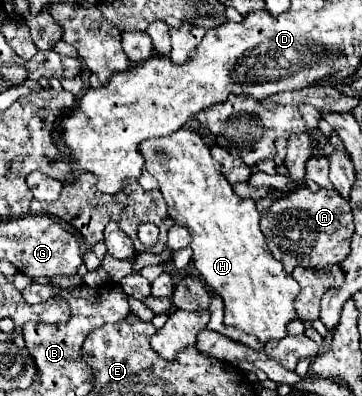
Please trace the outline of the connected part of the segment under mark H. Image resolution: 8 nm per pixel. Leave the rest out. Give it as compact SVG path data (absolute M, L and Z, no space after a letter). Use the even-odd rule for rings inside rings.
M180 129L180 131L172 133L170 137L164 137L164 139L146 139L146 141L140 145L140 153L142 153L144 159L146 159L146 169L148 169L148 173L150 173L150 175L158 181L158 185L160 185L160 191L162 191L166 203L168 203L168 213L170 213L170 217L172 217L178 225L186 227L186 229L190 231L190 235L192 235L192 245L190 245L190 247L192 247L192 251L194 251L194 255L192 255L194 267L196 267L198 273L202 275L204 283L206 283L214 293L218 293L218 295L222 297L222 301L224 301L224 325L226 325L226 327L238 327L238 329L242 329L244 333L254 335L262 345L266 345L270 339L282 339L282 337L286 337L286 325L288 325L292 319L296 319L294 299L296 299L296 295L300 293L300 285L296 283L296 279L294 279L290 273L284 271L282 261L276 261L276 259L272 257L272 253L270 253L270 249L268 249L268 245L266 245L264 233L262 233L262 229L260 229L260 213L258 213L256 205L254 205L250 199L240 199L240 197L232 191L232 185L226 181L226 177L224 177L222 167L218 165L218 161L210 155L210 149L208 149L208 145L204 143L204 139L200 137L200 133L196 133L196 131L192 131L192 129Z

